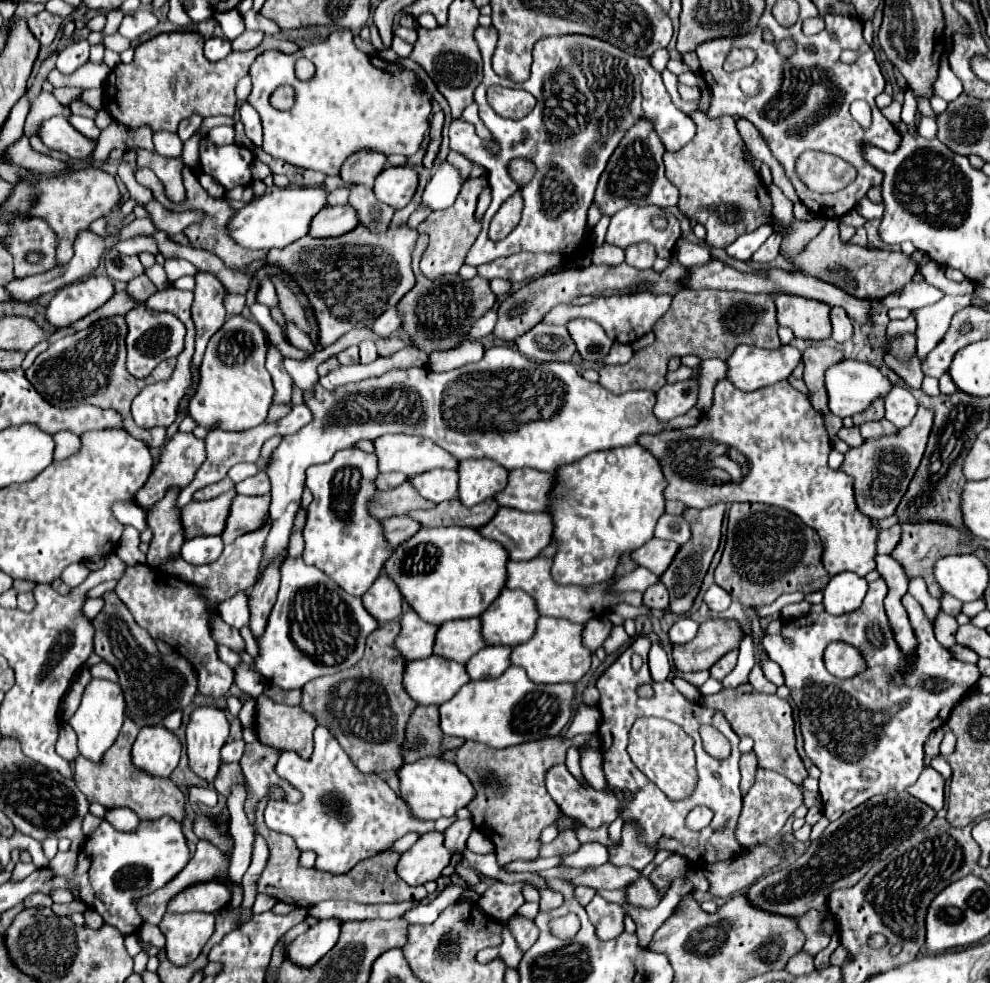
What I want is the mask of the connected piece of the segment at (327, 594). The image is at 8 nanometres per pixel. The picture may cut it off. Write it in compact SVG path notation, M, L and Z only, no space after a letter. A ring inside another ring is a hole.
M286 559L282 565L282 583L278 601L270 613L268 625L258 637L258 655L254 667L268 683L282 689L300 689L310 679L320 675L332 675L342 669L354 667L364 655L366 637L378 627L378 621L362 607L362 599L348 595L326 573L310 567L298 559ZM288 603L290 603L290 627L288 627ZM290 633L290 637L288 637ZM296 639L314 641L314 651L296 645Z

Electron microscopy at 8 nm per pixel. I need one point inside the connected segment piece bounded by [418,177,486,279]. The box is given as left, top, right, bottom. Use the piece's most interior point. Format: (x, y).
(452, 232)

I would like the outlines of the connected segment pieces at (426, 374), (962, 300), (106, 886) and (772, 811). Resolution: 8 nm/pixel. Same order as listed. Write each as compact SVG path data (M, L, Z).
M506 345L490 347L478 363L470 363L446 373L436 373L428 367L392 369L380 377L368 377L358 383L348 383L336 387L334 391L328 391L320 383L316 383L314 393L304 393L304 403L314 413L314 419L300 431L282 439L282 443L274 451L274 461L268 469L268 477L272 483L272 531L266 539L266 553L260 571L288 545L292 521L300 507L304 487L302 475L306 467L330 461L334 451L352 447L360 439L374 441L384 433L406 433L432 439L434 443L438 443L438 447L446 449L458 461L470 457L490 457L508 471L522 467L530 467L536 471L554 471L558 465L572 463L592 451L632 445L642 433L658 433L664 429L664 425L652 413L652 405L656 403L656 395L652 391L640 389L614 395L606 391L600 383L588 383L574 369L572 363L538 363Z
M964 295L964 297L942 297L938 303L915 309L913 311L905 308L894 308L888 311L891 320L899 320L899 318L907 318L908 315L916 317L916 349L918 349L918 357L920 361L938 345L938 341L944 337L948 325L950 325L950 317L960 311L962 307L966 307L970 303L972 295Z
M170 817L158 821L140 821L134 831L118 831L110 823L102 825L86 839L80 855L74 883L80 887L80 897L86 905L96 909L106 925L116 927L122 935L132 935L142 925L134 911L134 901L164 887L190 861L190 851L182 835L180 823Z
M758 769L754 785L750 787L748 795L744 797L744 809L742 809L742 815L736 825L738 843L742 843L742 847L752 847L756 843L766 843L768 839L774 839L780 833L780 829L784 827L786 819L802 803L804 803L804 795L802 795L800 787L794 787L794 783L790 783L786 777L782 777L774 771Z

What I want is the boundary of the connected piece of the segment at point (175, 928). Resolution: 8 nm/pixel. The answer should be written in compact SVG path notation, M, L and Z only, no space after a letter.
M166 913L158 925L166 937L166 955L174 965L194 961L210 935L214 933L214 915L210 913Z

